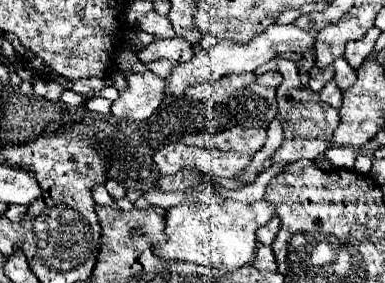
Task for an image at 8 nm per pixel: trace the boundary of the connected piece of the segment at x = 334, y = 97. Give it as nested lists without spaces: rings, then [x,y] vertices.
[[[335,80],[327,82],[325,88],[323,88],[319,94],[321,94],[321,98],[323,98],[325,102],[329,102],[333,108],[339,108],[339,106],[341,106],[341,90],[339,90],[339,86],[335,84]]]

